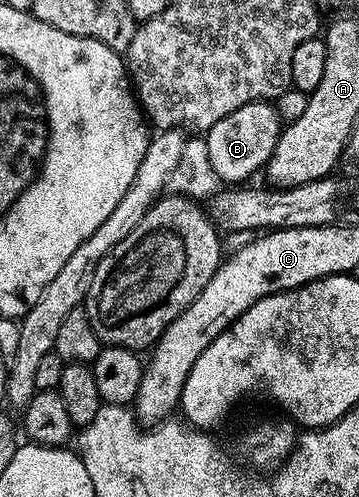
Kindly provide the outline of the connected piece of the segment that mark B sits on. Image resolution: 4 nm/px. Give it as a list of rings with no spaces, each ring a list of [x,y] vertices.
[[[258,98],[233,110],[225,118],[221,118],[205,133],[208,146],[208,158],[212,169],[220,181],[235,186],[247,182],[255,171],[262,169],[271,159],[271,151],[277,146],[281,117],[274,103],[266,104]]]

